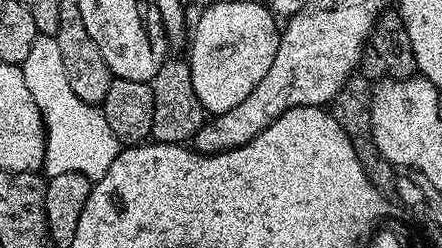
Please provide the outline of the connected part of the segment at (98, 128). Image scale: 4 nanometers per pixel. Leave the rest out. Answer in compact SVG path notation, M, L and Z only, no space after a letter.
M39 35L34 39L31 52L20 66L23 79L27 79L27 91L31 91L41 112L41 120L45 122L44 172L49 177L81 173L92 182L107 175L107 167L115 163L119 152L117 136L115 131L111 131L104 112L98 106L83 103L83 99L71 91L56 37Z

